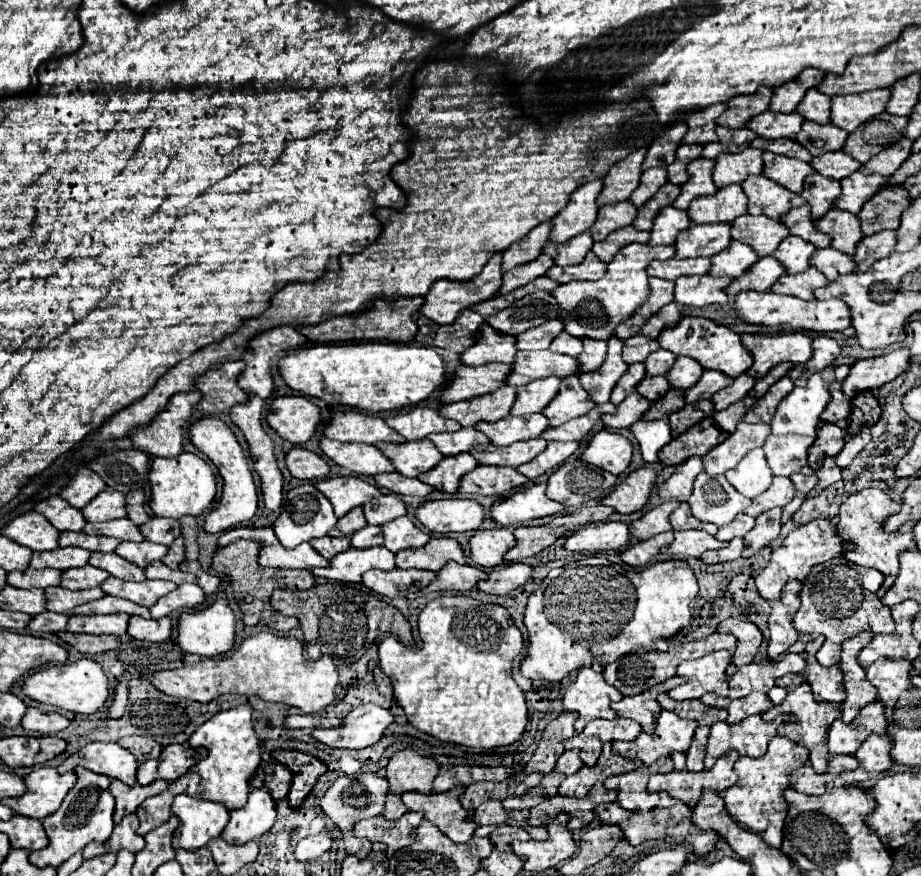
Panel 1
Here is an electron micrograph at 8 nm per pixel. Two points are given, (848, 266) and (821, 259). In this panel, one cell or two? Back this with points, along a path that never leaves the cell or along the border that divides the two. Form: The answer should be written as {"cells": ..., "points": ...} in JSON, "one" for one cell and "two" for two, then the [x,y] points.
{"cells":"one","points":[[835,257]]}

